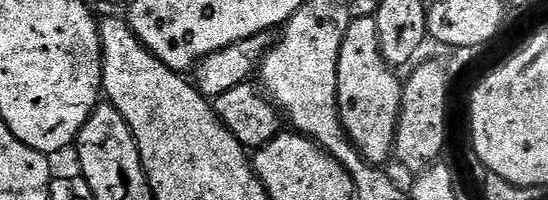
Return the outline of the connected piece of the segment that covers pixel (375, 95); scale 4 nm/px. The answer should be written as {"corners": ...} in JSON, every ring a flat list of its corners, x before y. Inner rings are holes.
{"corners":[[352,18,349,32,341,44,337,64,337,108,351,145,372,164,383,164,392,157,395,133,399,123,399,105,403,95,403,82,396,71,381,56,374,18]]}

